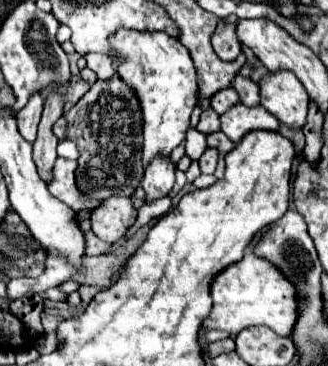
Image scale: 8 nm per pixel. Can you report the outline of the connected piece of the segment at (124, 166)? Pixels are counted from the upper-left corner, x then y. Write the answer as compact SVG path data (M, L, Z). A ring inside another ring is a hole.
M118 75L108 81L96 81L90 91L64 115L68 115L68 139L78 145L78 169L76 169L76 185L78 189L90 199L108 199L112 195L132 195L134 189L140 185L144 175L142 169L142 115L140 105L132 89L124 85Z

